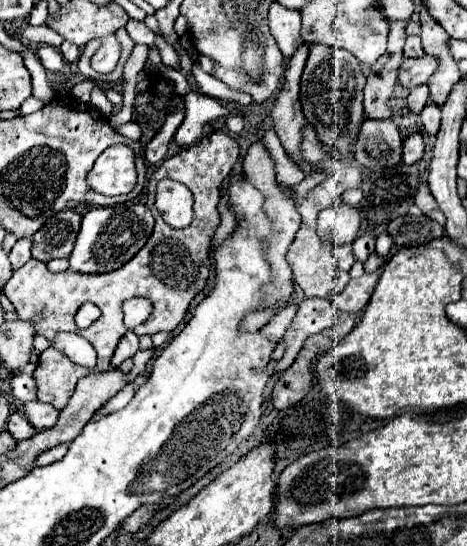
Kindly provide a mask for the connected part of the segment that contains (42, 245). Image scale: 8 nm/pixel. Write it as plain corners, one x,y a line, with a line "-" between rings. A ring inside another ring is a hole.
64,209
50,217
32,237
32,257
38,261
52,261
72,253
82,215
74,209

